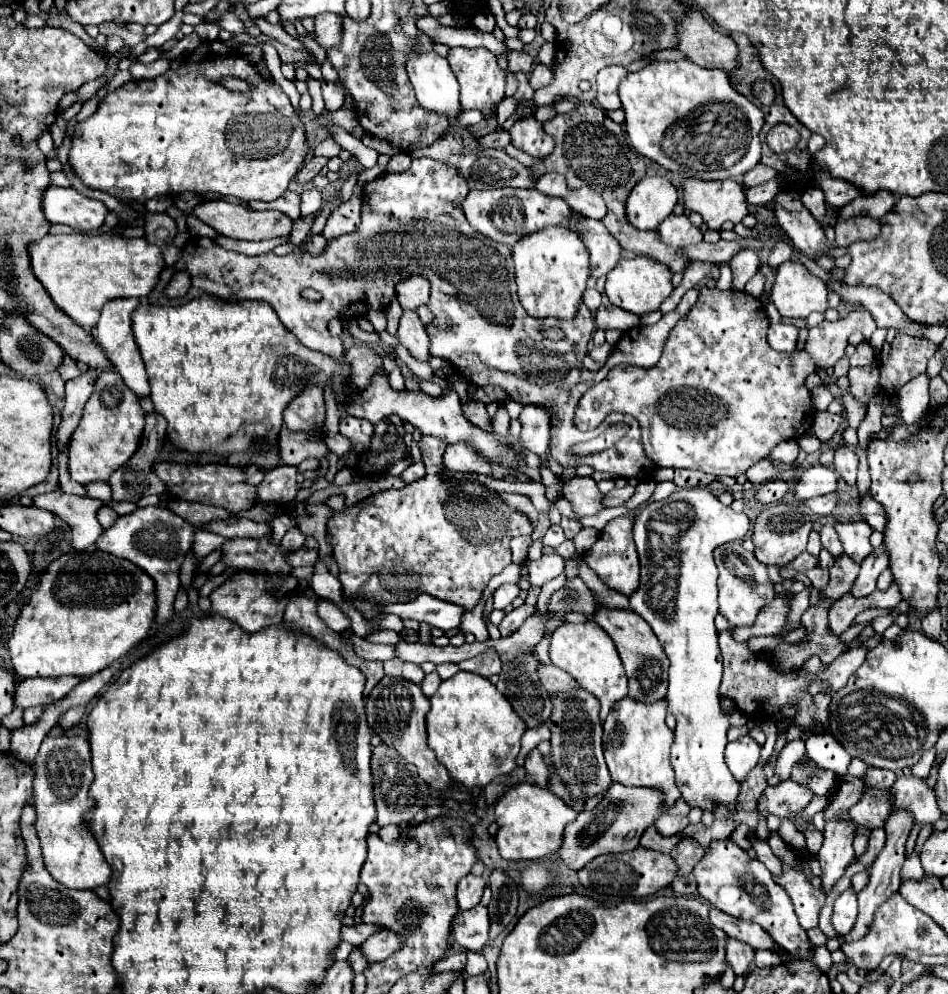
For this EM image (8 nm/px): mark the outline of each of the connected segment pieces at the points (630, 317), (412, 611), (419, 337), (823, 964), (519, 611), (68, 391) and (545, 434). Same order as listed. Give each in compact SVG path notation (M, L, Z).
M601 305L595 313L595 325L603 331L607 331L607 329L627 331L627 329L633 329L635 325L639 325L639 317L619 309L615 305Z
M419 595L417 599L409 601L409 603L387 605L385 611L395 613L401 619L415 619L419 623L429 623L429 625L439 627L443 631L457 629L461 615L463 615L463 609L459 605L439 601L431 595Z
M403 309L403 315L399 319L399 331L397 331L399 341L409 349L409 353L419 359L427 361L429 355L429 337L425 333L425 325L421 323L417 311Z
M821 945L821 947L817 947L815 949L815 953L813 953L813 963L825 973L829 967L831 967L831 953L827 951L827 947L825 945Z
M521 605L521 607L513 609L511 613L507 613L507 615L503 617L501 625L499 625L501 635L507 637L507 635L511 635L513 631L517 631L519 625L521 625L521 623L531 615L531 613L533 613L533 607L529 607L529 605Z
M83 373L83 375L67 381L67 385L65 385L65 407L61 413L63 421L61 421L59 431L57 431L57 447L59 449L69 441L75 427L79 425L83 407L95 389L95 379L97 377L91 373Z
M525 405L519 423L523 447L537 455L545 455L549 449L549 413L541 407Z

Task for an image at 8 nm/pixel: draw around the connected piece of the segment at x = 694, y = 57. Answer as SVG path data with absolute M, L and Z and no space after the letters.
M691 7L679 25L679 51L699 67L723 69L729 77L739 65L739 49L729 35L713 29L697 7Z

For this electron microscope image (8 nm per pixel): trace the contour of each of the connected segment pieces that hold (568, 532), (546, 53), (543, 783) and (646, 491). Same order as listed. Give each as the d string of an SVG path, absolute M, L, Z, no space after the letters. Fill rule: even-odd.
M565 517L561 518L560 525L564 530L566 539L570 540L582 529L582 525L577 520L568 519Z
M545 42L538 53L539 62L549 67L553 67L556 52L557 47L555 47L555 43Z
M533 749L527 755L527 759L525 759L525 771L527 771L527 775L531 777L531 781L535 785L539 785L541 789L547 789L547 779L551 777L551 773L549 773L549 767L547 767L543 755L537 749Z
M647 479L647 481L641 481L639 485L637 485L637 491L635 491L635 495L625 503L625 507L637 507L637 505L641 505L643 501L647 501L649 497L651 497L651 493L653 493L653 489L655 489L655 479Z

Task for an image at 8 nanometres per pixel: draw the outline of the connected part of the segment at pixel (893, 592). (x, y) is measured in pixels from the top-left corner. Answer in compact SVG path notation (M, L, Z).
M891 585L885 593L881 593L881 591L877 589L871 597L857 599L865 599L867 609L893 609L893 607L901 601L901 593L899 593L899 589L897 589L895 585Z

